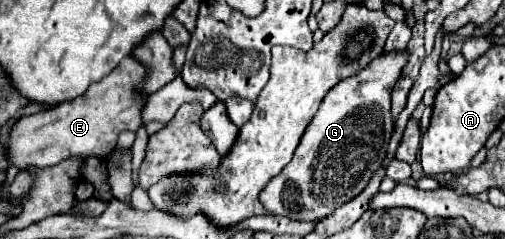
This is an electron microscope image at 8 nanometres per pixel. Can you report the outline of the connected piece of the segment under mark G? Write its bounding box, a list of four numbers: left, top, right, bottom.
[260,51,406,221]

